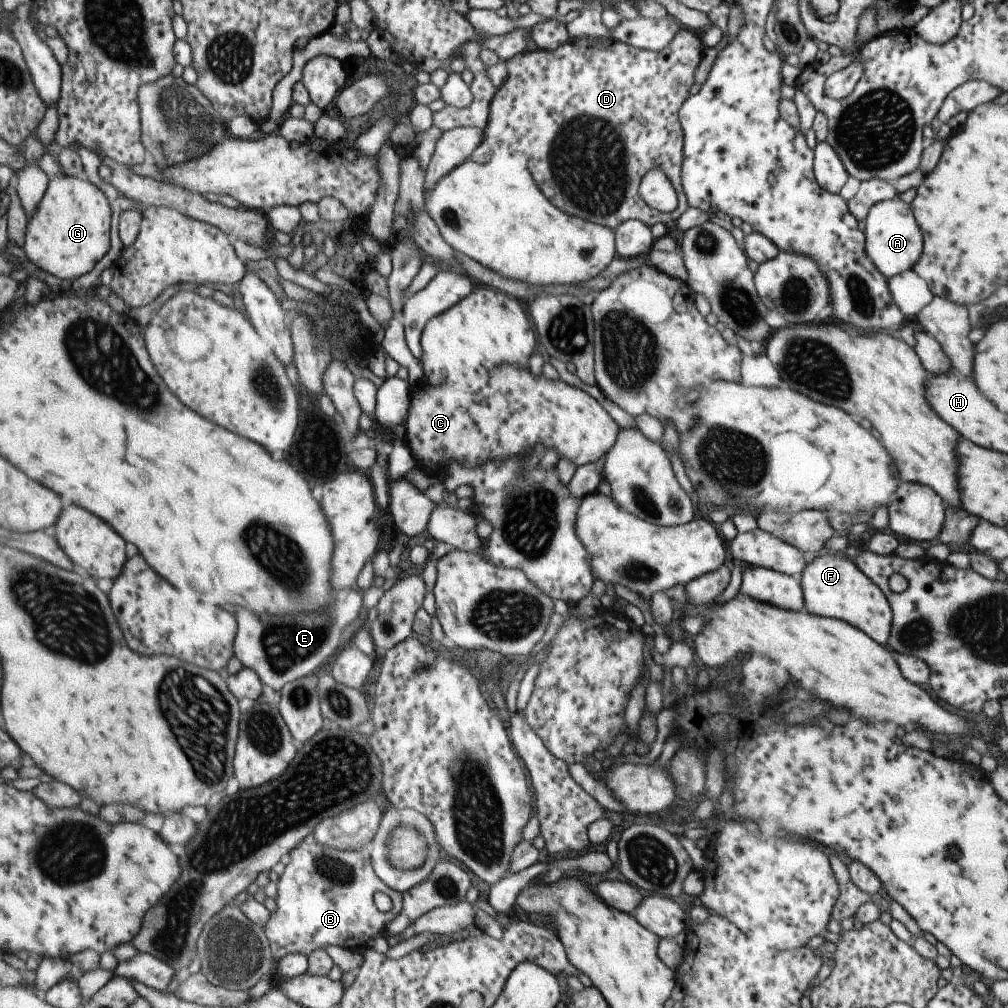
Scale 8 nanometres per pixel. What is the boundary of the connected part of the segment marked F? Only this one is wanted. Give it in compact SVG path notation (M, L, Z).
M822 552L809 557L799 577L804 608L808 613L844 620L872 641L886 647L892 612L879 587L867 578L846 556Z

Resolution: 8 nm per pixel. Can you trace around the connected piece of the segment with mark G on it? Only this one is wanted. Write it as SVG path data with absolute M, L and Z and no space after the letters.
M63 175L53 179L49 183L38 210L27 224L25 243L23 244L23 248L26 250L26 259L44 272L57 278L67 278L69 281L93 272L95 266L107 256L107 252L111 248L111 226L113 226L111 211L113 208L113 204L109 204L109 198L105 196L105 192L84 176Z

